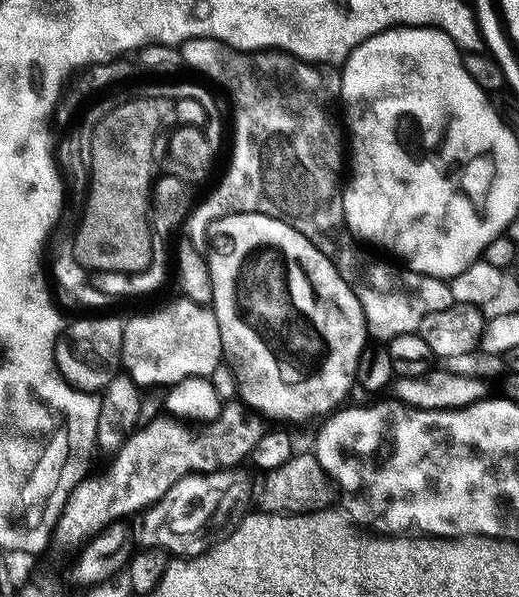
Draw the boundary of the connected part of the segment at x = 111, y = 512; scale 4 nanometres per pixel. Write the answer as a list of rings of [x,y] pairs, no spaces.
[[[223,404],[222,413],[215,421],[203,424],[197,433],[197,428],[183,423],[169,415],[159,415],[155,421],[147,425],[135,428],[134,432],[127,437],[126,441],[113,454],[114,462],[107,467],[106,473],[95,472],[87,476],[85,481],[80,482],[67,499],[64,511],[50,537],[48,548],[49,555],[54,557],[73,558],[87,548],[89,541],[93,542],[98,534],[106,530],[110,525],[121,522],[122,517],[129,513],[138,513],[145,510],[155,502],[161,502],[169,488],[174,483],[190,473],[216,472],[218,469],[234,469],[241,461],[249,458],[252,447],[260,443],[264,432],[263,418],[255,410],[245,404]]]

